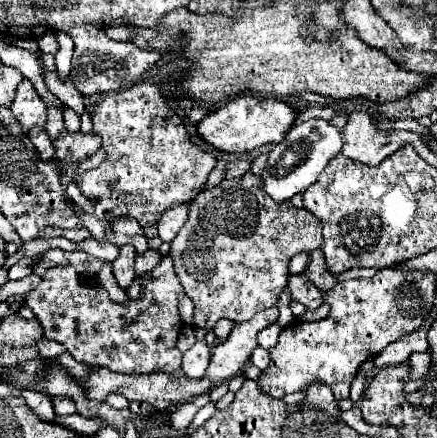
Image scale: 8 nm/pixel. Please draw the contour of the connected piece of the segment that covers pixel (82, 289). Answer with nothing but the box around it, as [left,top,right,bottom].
[25,256,183,374]

